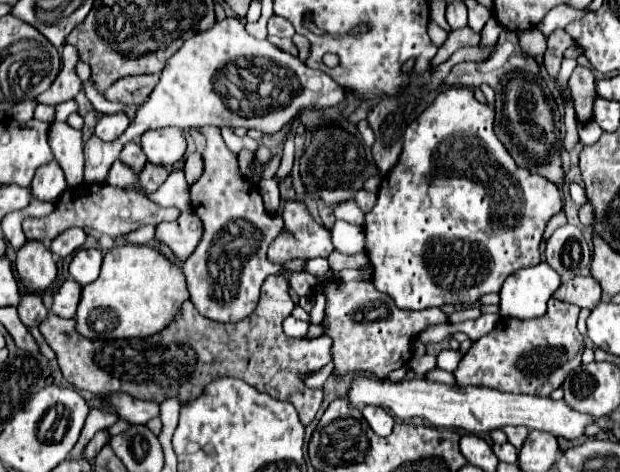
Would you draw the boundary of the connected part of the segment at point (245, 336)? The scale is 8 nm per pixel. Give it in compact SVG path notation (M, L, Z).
M270 275L262 285L256 311L234 325L204 319L188 301L168 327L152 337L140 339L138 355L136 339L86 339L76 331L74 319L62 319L58 315L48 315L40 323L40 333L56 353L64 379L76 389L92 393L128 393L136 399L156 403L176 397L180 403L186 403L188 399L196 399L212 379L228 375L244 379L248 385L274 399L294 403L300 421L308 425L320 409L322 391L308 389L300 383L298 375L308 369L320 369L332 361L332 339L326 335L326 339L310 341L284 335L282 321L296 307L288 291L290 285L284 277Z

